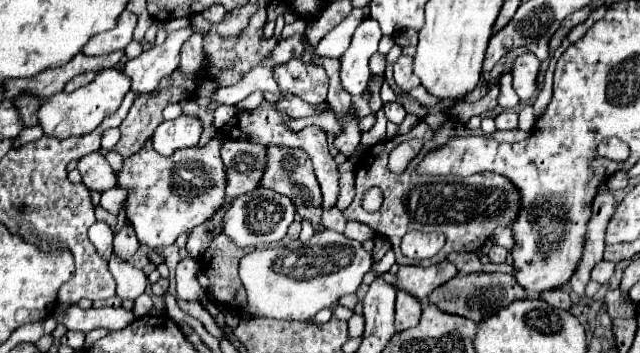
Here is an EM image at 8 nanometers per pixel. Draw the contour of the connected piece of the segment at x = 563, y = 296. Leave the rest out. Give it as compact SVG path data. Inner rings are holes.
M567 287L563 289L553 289L553 291L545 291L541 295L541 299L545 299L549 305L557 307L557 309L563 309L563 311L571 311L571 299L569 299L569 293L567 293Z

